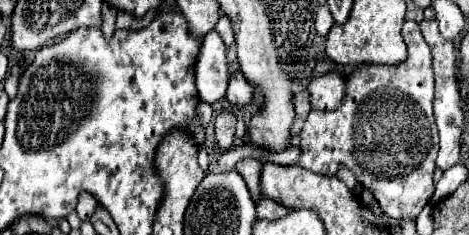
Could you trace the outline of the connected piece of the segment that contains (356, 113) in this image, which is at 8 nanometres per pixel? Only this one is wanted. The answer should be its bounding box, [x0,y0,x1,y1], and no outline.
[298,20,438,218]

